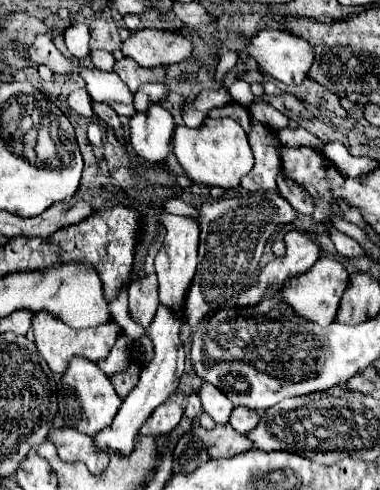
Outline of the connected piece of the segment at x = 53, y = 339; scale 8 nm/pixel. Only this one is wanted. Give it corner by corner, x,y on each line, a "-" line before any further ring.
39,311
39,313
33,315
33,331
35,331
35,345
37,345
39,353
47,361
49,369
57,375
63,375
67,371
67,363
75,355
85,357
89,361
105,359
109,355
111,347
115,345
117,337
119,337
119,327
115,323
99,325
99,327
93,327
93,329
71,329
61,319
55,319
53,315
49,315
47,311

